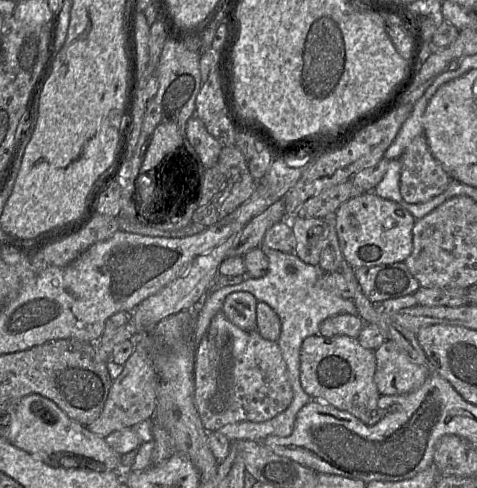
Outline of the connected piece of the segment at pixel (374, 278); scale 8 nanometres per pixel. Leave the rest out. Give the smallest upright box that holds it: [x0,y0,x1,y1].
[355,263,421,304]

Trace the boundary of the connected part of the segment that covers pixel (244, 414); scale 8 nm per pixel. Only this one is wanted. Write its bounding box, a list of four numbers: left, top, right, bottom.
[194,312,292,431]

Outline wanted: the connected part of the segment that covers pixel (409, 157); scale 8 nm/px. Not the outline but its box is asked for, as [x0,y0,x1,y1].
[399,134,451,203]

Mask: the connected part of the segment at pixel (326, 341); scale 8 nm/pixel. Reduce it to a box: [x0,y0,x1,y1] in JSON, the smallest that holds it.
[300,335,381,425]

